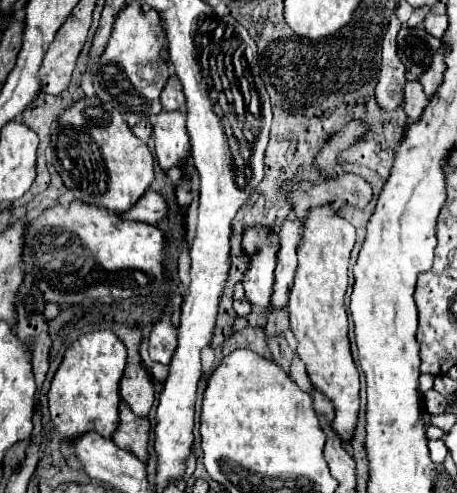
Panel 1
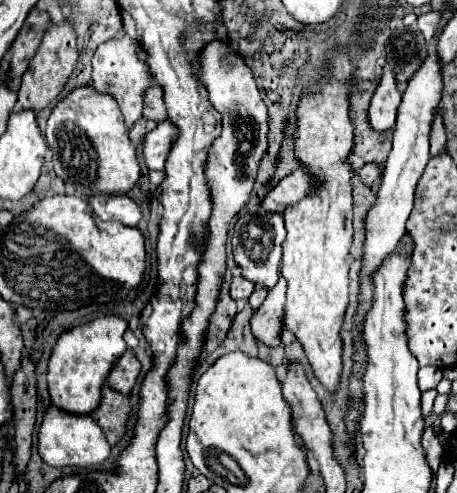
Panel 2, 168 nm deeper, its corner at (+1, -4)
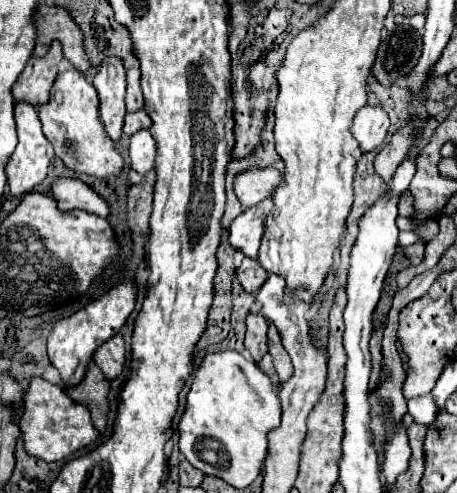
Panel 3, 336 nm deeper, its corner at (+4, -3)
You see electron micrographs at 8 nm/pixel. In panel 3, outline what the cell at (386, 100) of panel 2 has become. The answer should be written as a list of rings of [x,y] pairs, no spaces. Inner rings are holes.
[[[371,105],[363,107],[355,115],[351,125],[351,133],[359,141],[361,153],[375,151],[385,141],[387,129],[389,129],[387,113],[381,107],[371,107]]]

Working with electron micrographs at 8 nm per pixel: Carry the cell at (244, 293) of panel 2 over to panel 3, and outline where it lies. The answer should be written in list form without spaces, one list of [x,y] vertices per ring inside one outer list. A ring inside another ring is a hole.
[[[245,259],[237,269],[237,279],[241,281],[243,289],[249,291],[251,295],[257,295],[261,285],[267,281],[267,275],[269,273],[255,259]]]

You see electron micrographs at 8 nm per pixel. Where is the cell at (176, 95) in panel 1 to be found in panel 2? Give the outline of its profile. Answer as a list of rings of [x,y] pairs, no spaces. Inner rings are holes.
[[[152,84],[152,88],[146,92],[146,100],[144,100],[144,116],[154,120],[154,122],[162,122],[166,120],[166,104],[164,104],[164,96],[162,96],[162,88],[158,84]]]

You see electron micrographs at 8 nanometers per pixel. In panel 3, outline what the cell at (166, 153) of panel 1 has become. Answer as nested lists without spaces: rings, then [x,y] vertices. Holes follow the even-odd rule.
[[[147,129],[137,131],[135,135],[129,137],[129,161],[131,169],[145,175],[147,171],[153,169],[155,165],[155,141]]]

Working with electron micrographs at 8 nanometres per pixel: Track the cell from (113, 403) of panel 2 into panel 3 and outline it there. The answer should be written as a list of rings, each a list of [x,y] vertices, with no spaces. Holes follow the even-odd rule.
[[[91,361],[87,365],[87,373],[85,373],[83,381],[77,383],[77,385],[67,387],[65,391],[75,403],[89,409],[95,429],[103,433],[105,431],[105,421],[107,421],[107,411],[109,411],[109,401],[107,401],[109,381],[99,371],[99,367]]]

